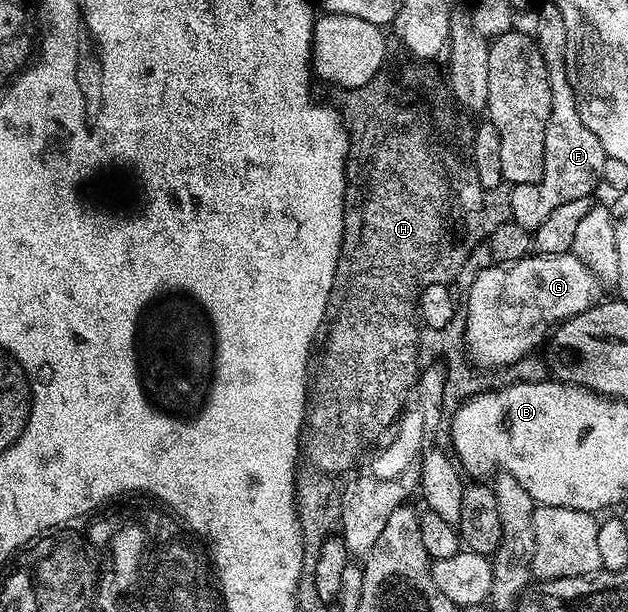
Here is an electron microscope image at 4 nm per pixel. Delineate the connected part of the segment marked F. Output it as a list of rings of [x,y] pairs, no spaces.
[[[558,21],[552,23],[539,23],[533,30],[533,38],[538,43],[545,69],[549,73],[549,93],[551,94],[551,112],[549,113],[549,125],[545,125],[545,157],[543,158],[543,176],[536,183],[514,185],[511,191],[511,215],[510,218],[517,225],[534,229],[558,209],[569,201],[577,201],[577,197],[594,196],[595,186],[603,179],[603,170],[609,166],[609,160],[605,149],[601,149],[601,141],[597,141],[595,134],[588,129],[585,121],[581,121],[581,113],[577,113],[577,101],[573,89],[569,85],[569,77],[565,73],[565,29]]]

